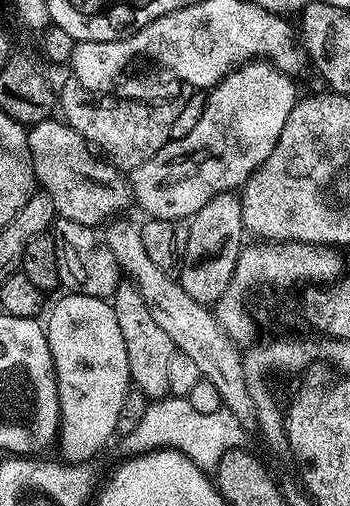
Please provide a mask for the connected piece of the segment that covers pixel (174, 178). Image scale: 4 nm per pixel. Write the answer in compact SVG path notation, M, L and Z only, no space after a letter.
M251 62L249 64L243 64L242 67L234 69L233 72L229 72L220 83L214 85L209 89L206 96L206 106L204 108L204 114L200 116L200 122L196 122L196 126L192 126L192 130L189 134L184 134L184 138L179 140L171 140L162 147L162 149L156 154L152 154L152 158L148 158L148 162L144 162L140 166L136 166L129 173L128 176L128 192L134 200L143 208L147 213L147 217L156 220L186 220L200 210L200 206L204 206L211 198L218 192L229 192L231 190L238 190L246 183L246 179L251 176L258 167L268 158L268 154L272 152L276 146L276 142L280 138L280 130L284 130L284 122L288 122L288 114L294 109L296 103L296 95L294 96L294 84L289 75L285 72L279 72L273 64L269 62Z

